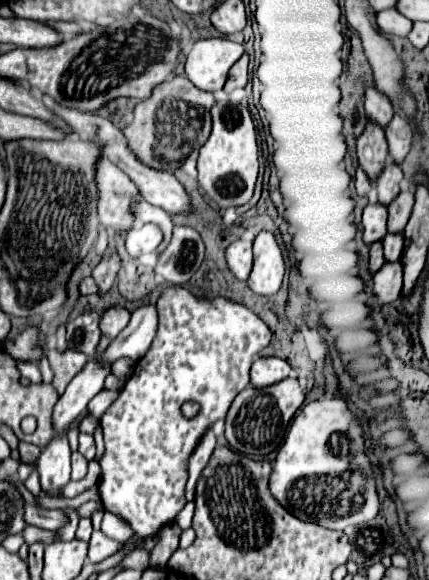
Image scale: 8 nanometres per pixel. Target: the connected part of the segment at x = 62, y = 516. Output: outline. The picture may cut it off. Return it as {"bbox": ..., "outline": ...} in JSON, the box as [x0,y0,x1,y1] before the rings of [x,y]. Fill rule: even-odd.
{"bbox":[26,504,68,530],"outline":[[[32,504],[26,506],[26,524],[34,524],[44,530],[60,530],[68,524],[68,516],[64,510],[46,510],[36,508]]]}

